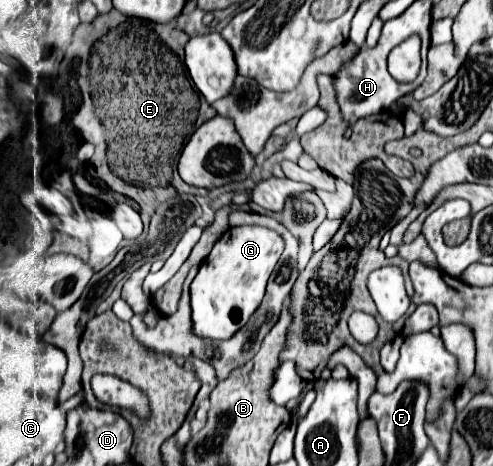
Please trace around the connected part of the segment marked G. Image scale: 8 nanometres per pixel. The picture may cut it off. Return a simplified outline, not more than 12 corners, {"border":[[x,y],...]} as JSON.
{"border":[[230,227],[192,281],[200,337],[230,339],[264,299],[280,233]]}

